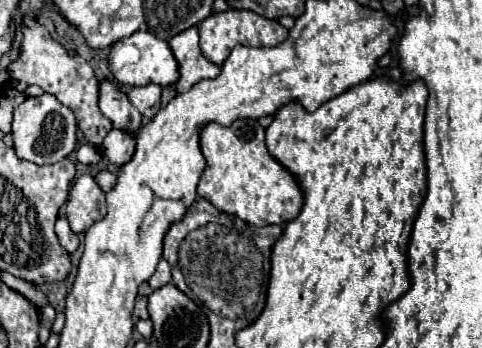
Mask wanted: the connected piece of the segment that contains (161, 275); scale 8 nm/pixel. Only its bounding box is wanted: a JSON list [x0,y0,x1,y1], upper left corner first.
[148,260,172,290]

